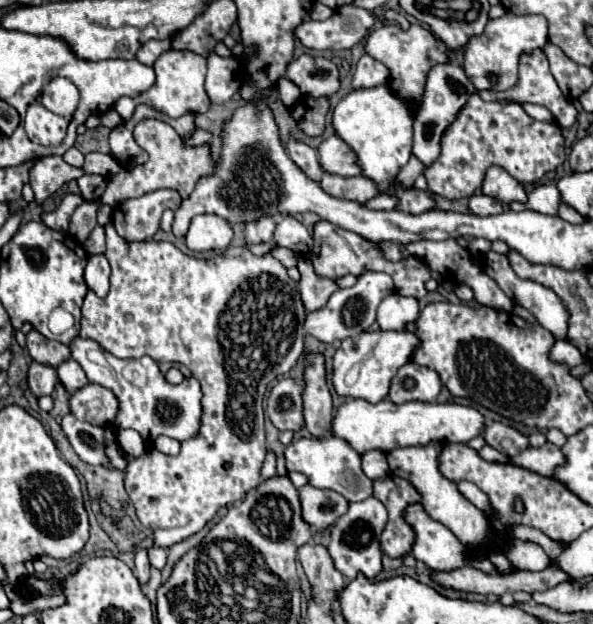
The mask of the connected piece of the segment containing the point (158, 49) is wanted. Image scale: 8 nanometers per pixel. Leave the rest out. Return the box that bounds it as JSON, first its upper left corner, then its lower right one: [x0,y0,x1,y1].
[136,40,170,66]

